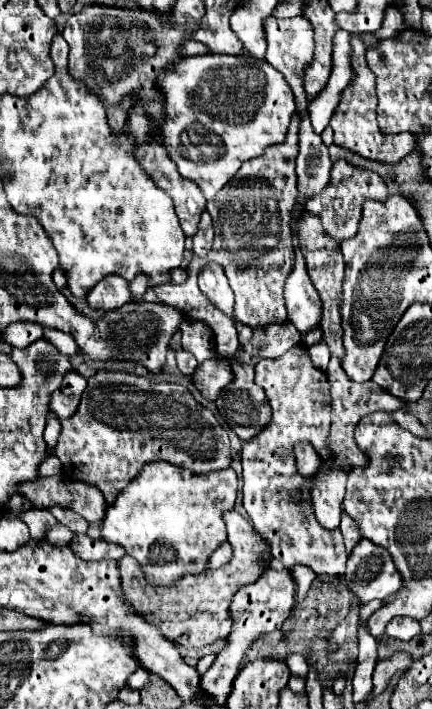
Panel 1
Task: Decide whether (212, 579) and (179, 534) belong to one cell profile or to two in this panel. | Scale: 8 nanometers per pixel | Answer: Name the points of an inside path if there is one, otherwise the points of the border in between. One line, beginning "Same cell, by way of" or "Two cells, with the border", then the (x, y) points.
Two cells, with the border (169, 587), (177, 584), (179, 580), (182, 580), (183, 576), (189, 574), (200, 574), (201, 572), (206, 572), (208, 569), (211, 568)

